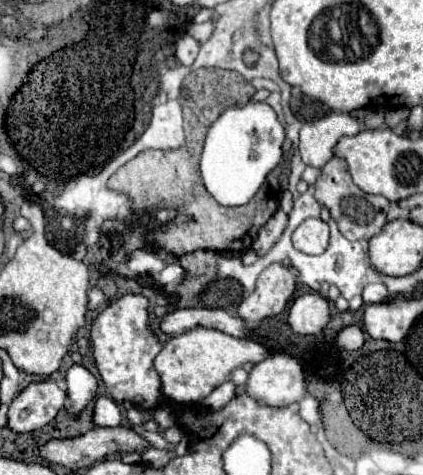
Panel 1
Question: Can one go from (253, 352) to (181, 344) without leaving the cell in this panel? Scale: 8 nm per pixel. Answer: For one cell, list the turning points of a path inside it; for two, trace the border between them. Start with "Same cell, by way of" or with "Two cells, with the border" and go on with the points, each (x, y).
Same cell, by way of (189, 341)

